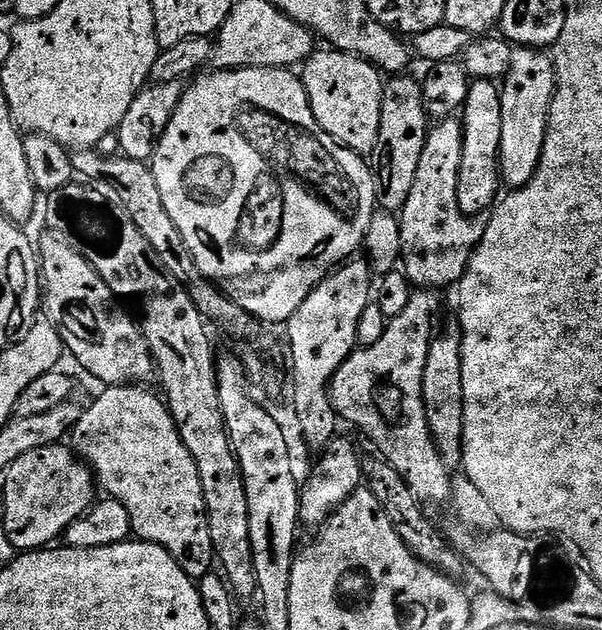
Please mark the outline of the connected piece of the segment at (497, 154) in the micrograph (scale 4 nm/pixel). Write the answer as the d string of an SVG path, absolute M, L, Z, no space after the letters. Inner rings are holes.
M474 81L459 117L463 132L463 160L459 164L459 208L464 214L481 216L492 211L503 190L501 181L501 137L503 108L497 82Z

